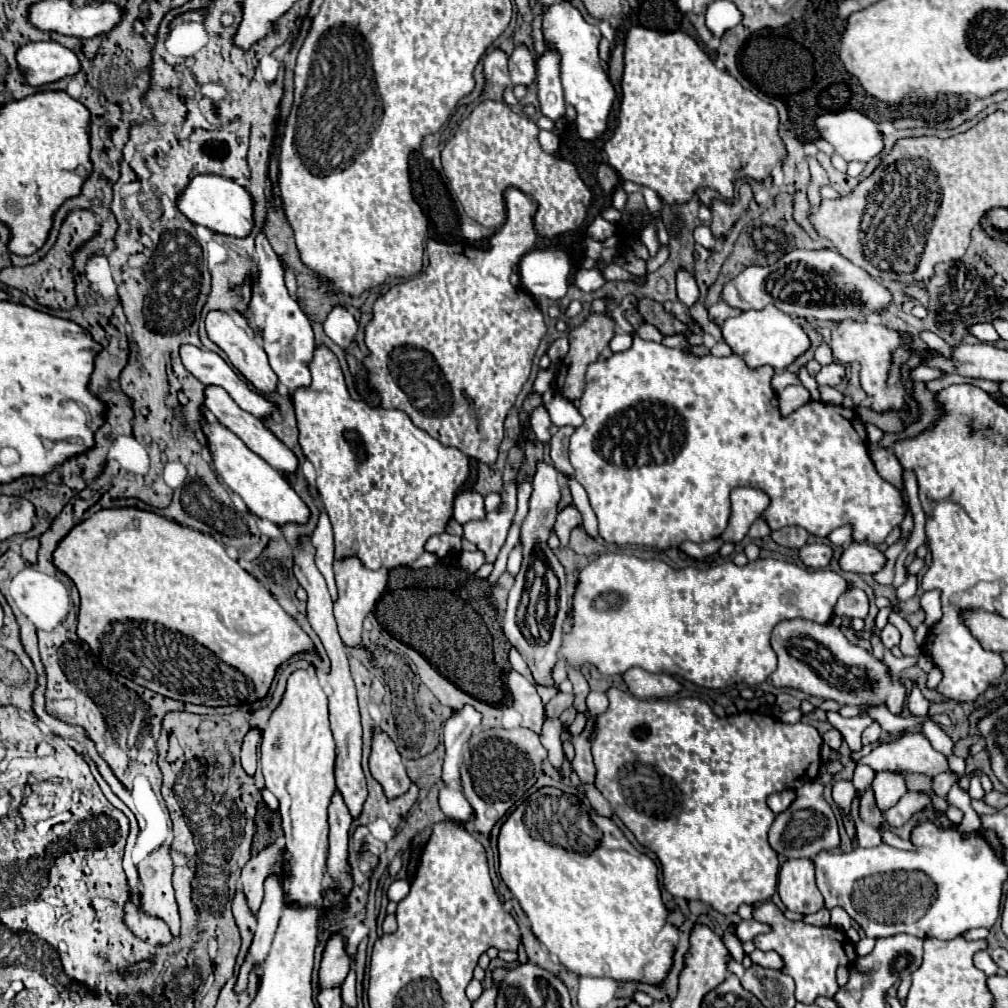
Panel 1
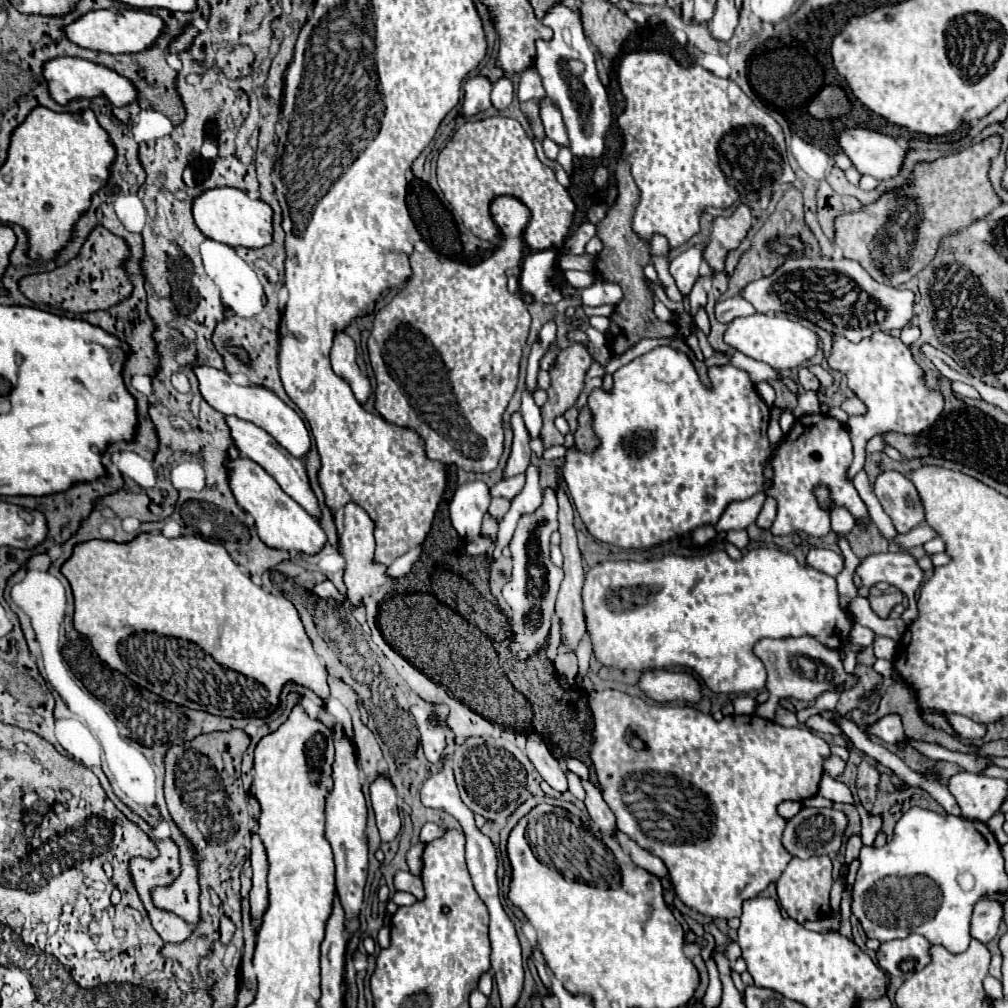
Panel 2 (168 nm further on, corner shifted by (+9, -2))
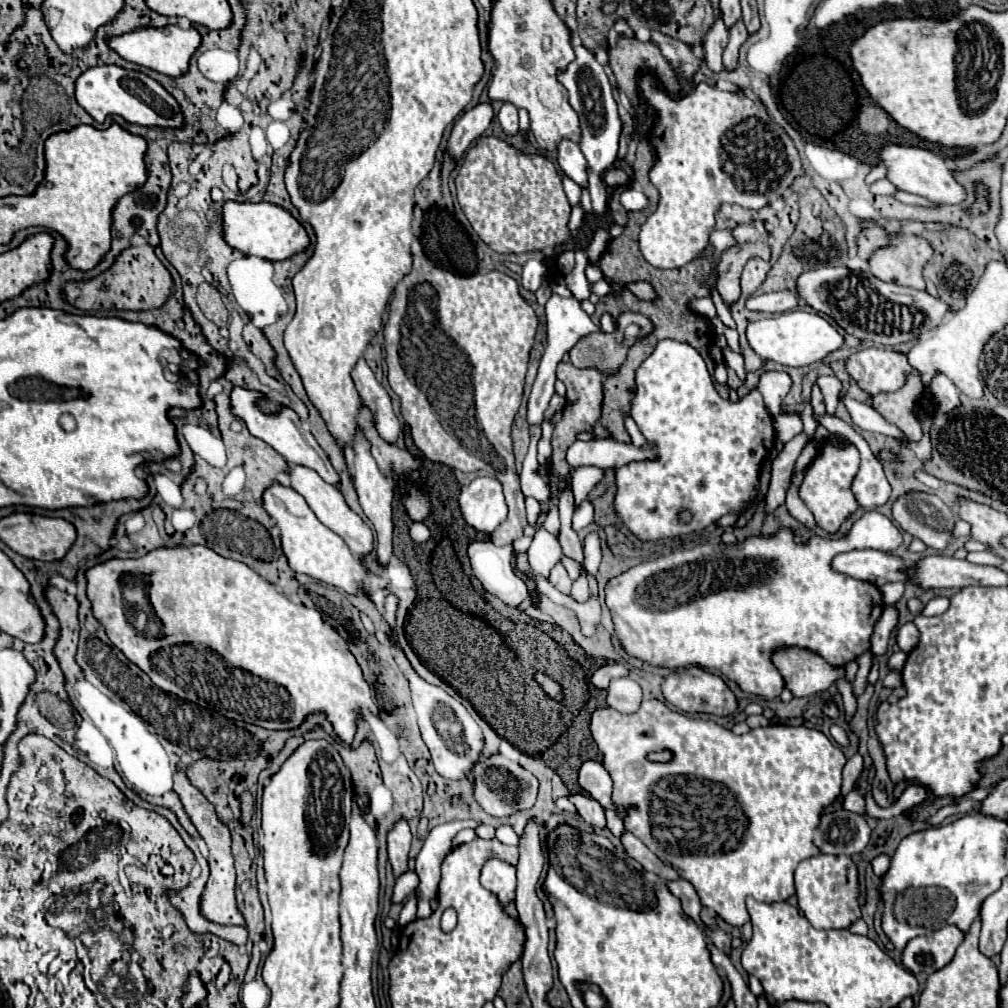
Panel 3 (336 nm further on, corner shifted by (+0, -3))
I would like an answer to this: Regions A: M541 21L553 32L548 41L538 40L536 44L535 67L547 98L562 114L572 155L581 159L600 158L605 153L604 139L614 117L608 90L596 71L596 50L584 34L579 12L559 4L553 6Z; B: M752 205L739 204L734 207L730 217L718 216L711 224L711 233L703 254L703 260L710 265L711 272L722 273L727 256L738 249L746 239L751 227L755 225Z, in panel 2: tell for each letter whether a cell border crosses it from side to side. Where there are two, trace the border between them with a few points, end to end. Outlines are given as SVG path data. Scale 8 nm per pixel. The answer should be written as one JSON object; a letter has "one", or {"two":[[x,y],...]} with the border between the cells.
{"A":"one","B":"one"}

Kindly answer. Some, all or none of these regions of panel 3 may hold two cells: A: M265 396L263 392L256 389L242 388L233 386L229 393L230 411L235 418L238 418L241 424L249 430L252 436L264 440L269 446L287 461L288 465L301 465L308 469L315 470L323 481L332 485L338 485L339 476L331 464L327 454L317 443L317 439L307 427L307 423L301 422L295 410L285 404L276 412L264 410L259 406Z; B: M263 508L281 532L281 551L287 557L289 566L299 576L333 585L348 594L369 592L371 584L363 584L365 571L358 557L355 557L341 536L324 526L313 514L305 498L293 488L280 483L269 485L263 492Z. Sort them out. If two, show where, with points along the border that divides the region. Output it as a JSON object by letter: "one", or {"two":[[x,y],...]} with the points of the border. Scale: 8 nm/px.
{"A":"one","B":"one"}

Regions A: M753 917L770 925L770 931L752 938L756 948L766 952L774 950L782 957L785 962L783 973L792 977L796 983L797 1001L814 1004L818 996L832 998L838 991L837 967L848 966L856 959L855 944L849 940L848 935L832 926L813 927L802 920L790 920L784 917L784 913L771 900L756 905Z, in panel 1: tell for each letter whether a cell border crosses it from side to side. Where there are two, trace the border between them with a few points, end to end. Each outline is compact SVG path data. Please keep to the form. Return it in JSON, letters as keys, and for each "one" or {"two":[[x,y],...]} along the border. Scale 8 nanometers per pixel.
{"A":"one"}

